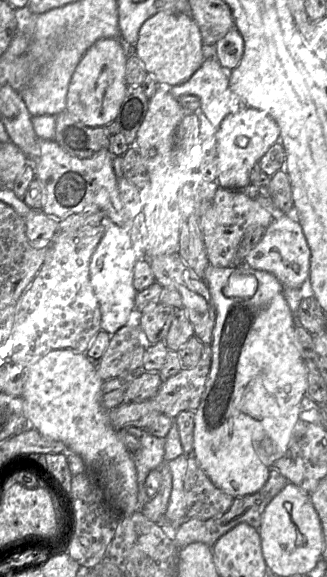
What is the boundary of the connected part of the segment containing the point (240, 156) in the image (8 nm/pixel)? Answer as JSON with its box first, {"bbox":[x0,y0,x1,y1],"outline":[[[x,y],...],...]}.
{"bbox":[215,107,278,186],"outline":[[[244,107],[224,118],[215,138],[216,181],[220,186],[235,186],[243,179],[246,167],[257,164],[268,148],[277,142],[278,128],[275,120],[266,112]]]}

